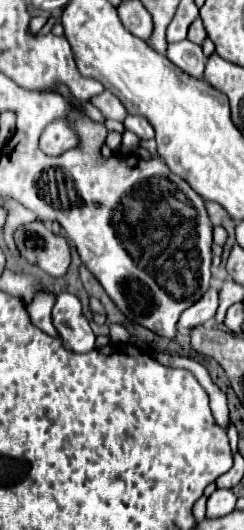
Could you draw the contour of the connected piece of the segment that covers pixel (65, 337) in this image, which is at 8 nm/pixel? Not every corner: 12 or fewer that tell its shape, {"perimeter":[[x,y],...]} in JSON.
{"perimeter":[[57,294],[53,326],[63,348],[85,354],[95,334],[73,294]]}

